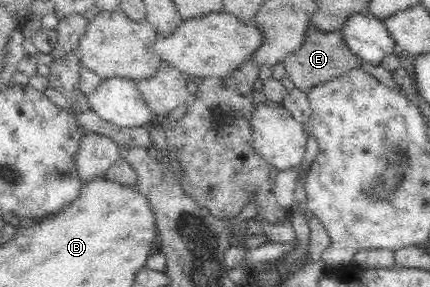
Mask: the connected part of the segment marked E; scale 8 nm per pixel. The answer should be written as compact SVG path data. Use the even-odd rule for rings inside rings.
M310 22L302 44L293 50L285 59L284 65L290 79L304 93L321 82L329 81L334 77L347 73L350 69L359 68L362 60L353 54L345 42L342 30L323 32Z

